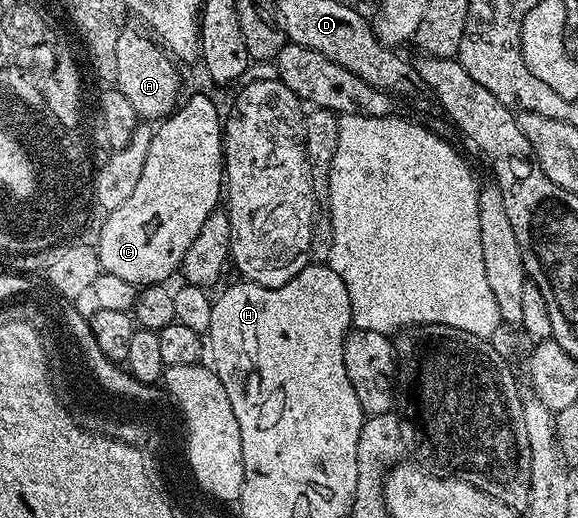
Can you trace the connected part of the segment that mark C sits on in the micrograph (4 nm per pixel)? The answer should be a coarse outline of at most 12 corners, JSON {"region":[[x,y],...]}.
{"region":[[205,94],[154,129],[134,194],[95,239],[102,271],[168,283],[223,198]]}

